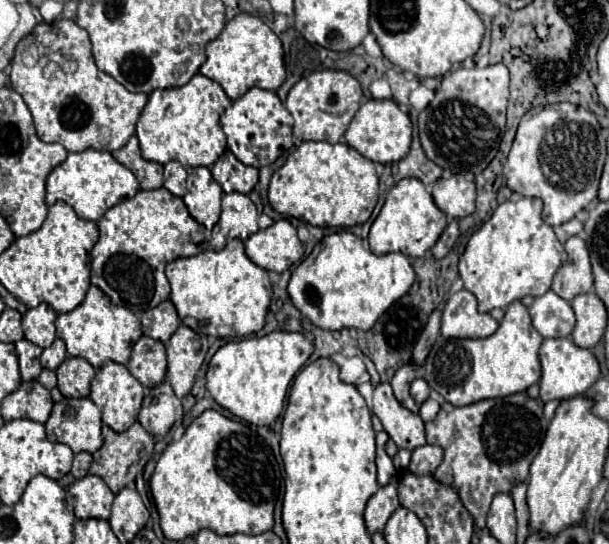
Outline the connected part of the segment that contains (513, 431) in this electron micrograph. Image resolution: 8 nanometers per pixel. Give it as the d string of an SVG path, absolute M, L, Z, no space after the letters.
M515 393L503 399L483 399L465 407L443 403L437 417L425 423L427 441L443 447L445 451L443 463L437 467L435 477L437 481L453 485L457 489L463 505L475 517L477 527L485 527L485 519L495 493L509 493L515 483L527 481L529 465L541 447L547 425L549 421L543 417L543 407L535 399L531 399L527 393Z

